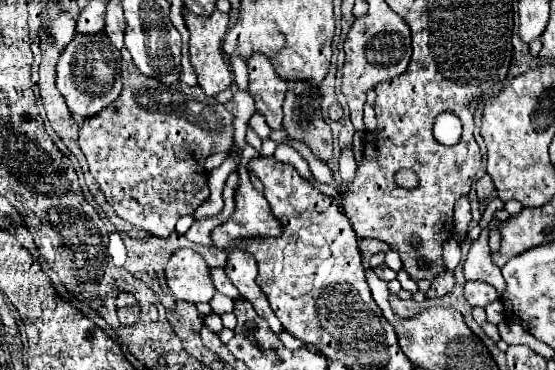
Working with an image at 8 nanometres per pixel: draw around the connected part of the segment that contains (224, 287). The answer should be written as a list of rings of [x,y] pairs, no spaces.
[[[212,268],[212,280],[214,280],[214,286],[216,286],[218,292],[230,296],[232,300],[238,300],[238,298],[240,298],[238,288],[234,288],[234,284],[230,282],[230,278],[226,276],[224,270],[220,270],[220,268]]]

